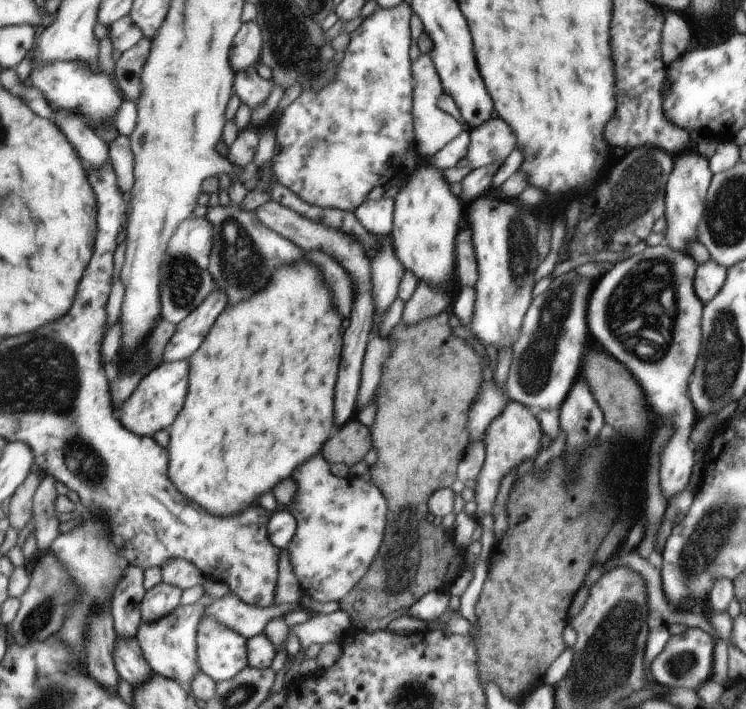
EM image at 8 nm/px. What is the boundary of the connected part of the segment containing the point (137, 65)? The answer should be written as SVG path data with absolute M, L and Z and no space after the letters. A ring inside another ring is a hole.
M144 36L135 46L122 53L116 62L118 86L126 98L135 104L143 90L142 74L152 51L152 44L152 38Z

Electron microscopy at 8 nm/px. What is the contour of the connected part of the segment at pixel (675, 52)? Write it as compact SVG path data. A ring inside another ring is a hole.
M669 12L669 18L665 18L665 38L661 38L661 54L665 54L665 62L670 64L685 52L691 27L680 13Z

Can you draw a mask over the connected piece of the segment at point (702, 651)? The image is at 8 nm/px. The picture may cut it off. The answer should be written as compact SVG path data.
M686 627L677 636L669 636L665 648L651 660L649 672L655 682L669 688L699 688L711 672L713 640L697 627Z

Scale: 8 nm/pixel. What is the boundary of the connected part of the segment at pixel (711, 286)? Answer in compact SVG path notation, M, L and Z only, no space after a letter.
M710 258L696 266L695 291L702 303L711 301L727 280L727 270Z

